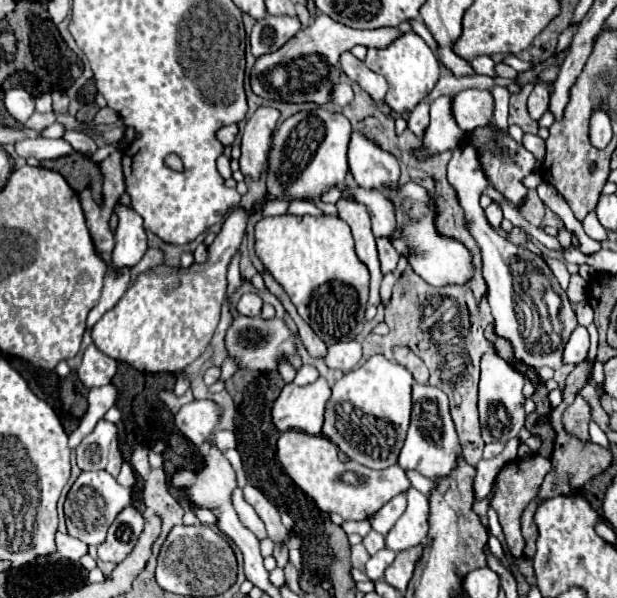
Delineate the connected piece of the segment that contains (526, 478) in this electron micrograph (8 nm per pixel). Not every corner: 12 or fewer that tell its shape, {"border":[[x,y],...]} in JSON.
{"border":[[513,459],[497,473],[491,503],[511,555],[523,557],[521,513],[551,461]]}

